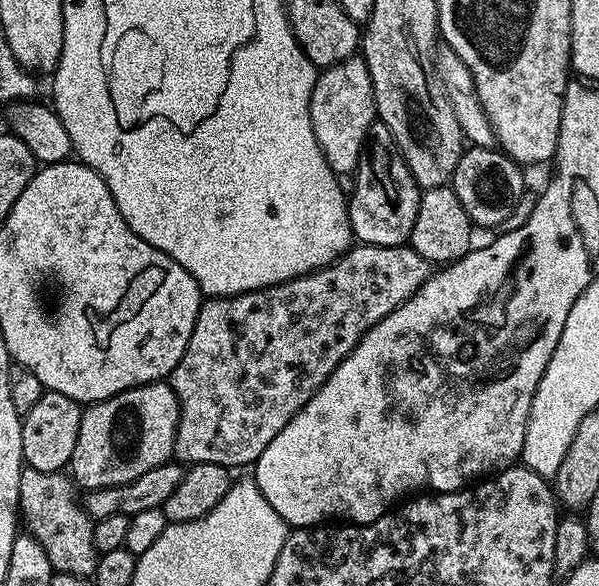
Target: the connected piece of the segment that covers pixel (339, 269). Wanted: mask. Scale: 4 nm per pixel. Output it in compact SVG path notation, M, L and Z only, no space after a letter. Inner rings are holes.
M356 248L358 249L352 250L346 258L343 256L317 271L308 271L303 277L294 277L291 281L281 281L279 285L259 287L252 290L251 293L237 293L235 297L210 299L199 308L198 314L193 317L188 329L190 338L186 341L186 354L178 362L176 362L177 360L173 362L168 373L168 384L174 390L174 397L178 401L178 425L174 431L172 453L175 458L179 457L179 459L177 458L179 462L231 467L230 465L247 464L246 466L249 466L257 461L258 456L264 451L264 447L268 447L268 443L272 443L272 439L290 421L296 410L310 400L313 393L329 377L330 372L354 350L359 339L373 325L380 323L380 319L384 319L395 307L403 305L418 289L420 277L410 270L409 263L398 254L397 248Z

